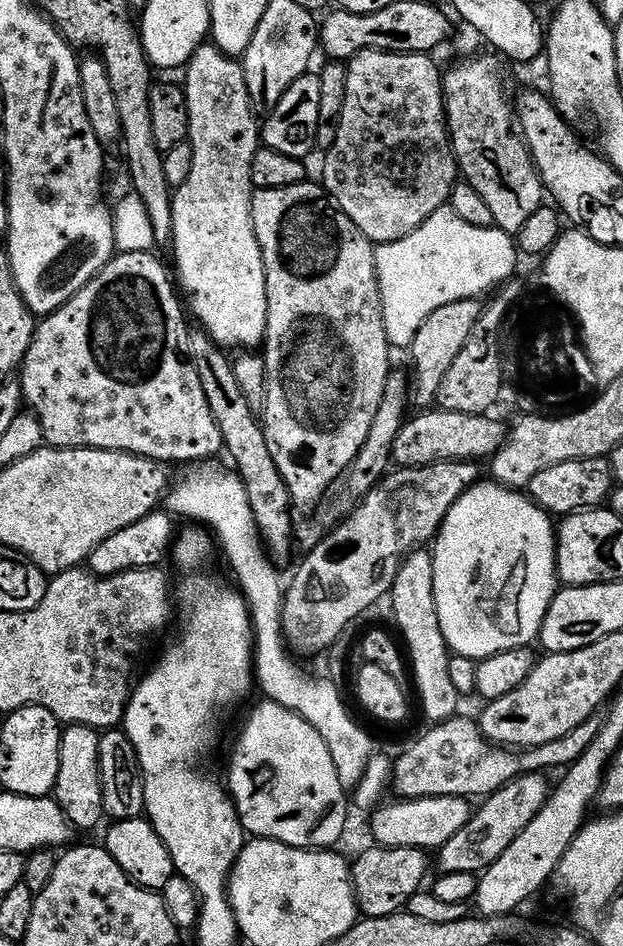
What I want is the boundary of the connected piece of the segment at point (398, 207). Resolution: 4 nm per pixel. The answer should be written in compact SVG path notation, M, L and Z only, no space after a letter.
M367 48L361 52L355 52L346 64L346 94L342 98L340 119L336 121L334 142L323 153L322 187L332 197L333 204L344 211L346 218L350 218L350 222L354 222L354 226L358 226L358 230L362 230L362 234L366 234L366 238L371 240L373 245L388 244L391 240L402 238L410 234L410 230L426 222L426 218L430 218L434 210L443 208L449 203L452 185L458 180L456 155L453 154L452 142L448 139L448 117L444 107L442 72L441 69L436 69L436 64L432 59L433 57L427 52L383 52L377 48Z

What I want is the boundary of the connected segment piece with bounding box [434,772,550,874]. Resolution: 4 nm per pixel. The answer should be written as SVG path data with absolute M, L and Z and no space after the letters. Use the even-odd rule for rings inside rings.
M521 772L510 782L502 785L497 792L492 792L483 801L480 809L469 815L468 821L456 831L451 838L439 848L435 849L434 860L440 863L439 871L443 872L474 872L481 873L489 868L514 842L514 838L538 814L538 810L548 801L550 780L547 780L544 772Z

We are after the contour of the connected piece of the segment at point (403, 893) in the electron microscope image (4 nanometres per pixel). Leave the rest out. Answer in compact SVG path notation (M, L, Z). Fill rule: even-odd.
M373 843L372 848L364 848L356 856L356 861L353 859L350 864L350 871L352 874L352 889L356 895L356 906L361 917L370 916L384 916L384 915L394 915L395 912L401 911L407 905L408 899L413 896L418 891L421 891L422 885L420 884L424 880L424 875L428 872L428 860L430 864L430 856L425 849L422 848L408 848L407 846L386 846L385 844Z

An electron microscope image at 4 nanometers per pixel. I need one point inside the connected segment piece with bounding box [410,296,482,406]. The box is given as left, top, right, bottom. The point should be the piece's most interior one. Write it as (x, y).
(444, 331)

